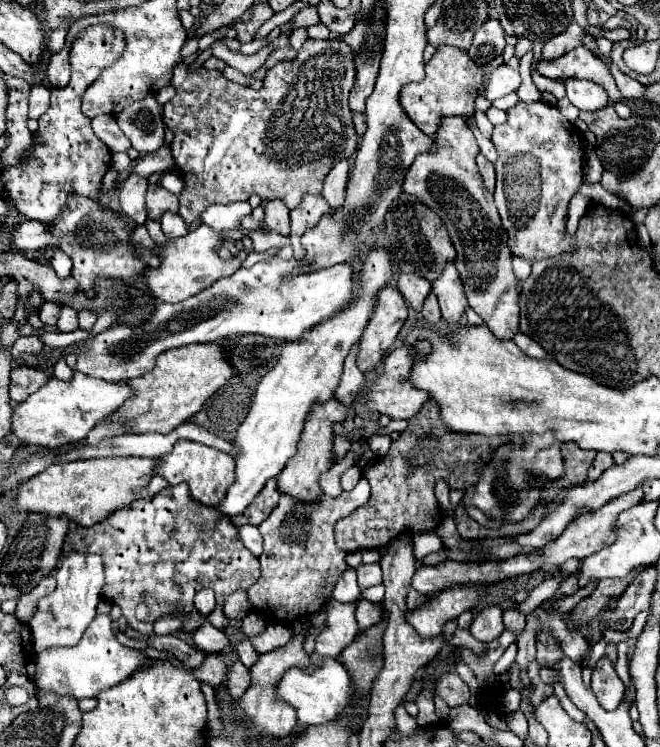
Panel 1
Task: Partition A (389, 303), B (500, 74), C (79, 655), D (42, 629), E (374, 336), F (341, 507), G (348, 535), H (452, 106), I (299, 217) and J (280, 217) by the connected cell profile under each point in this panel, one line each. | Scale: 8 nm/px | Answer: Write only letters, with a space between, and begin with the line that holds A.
A E
B
C
D
F
G
H
I
J

